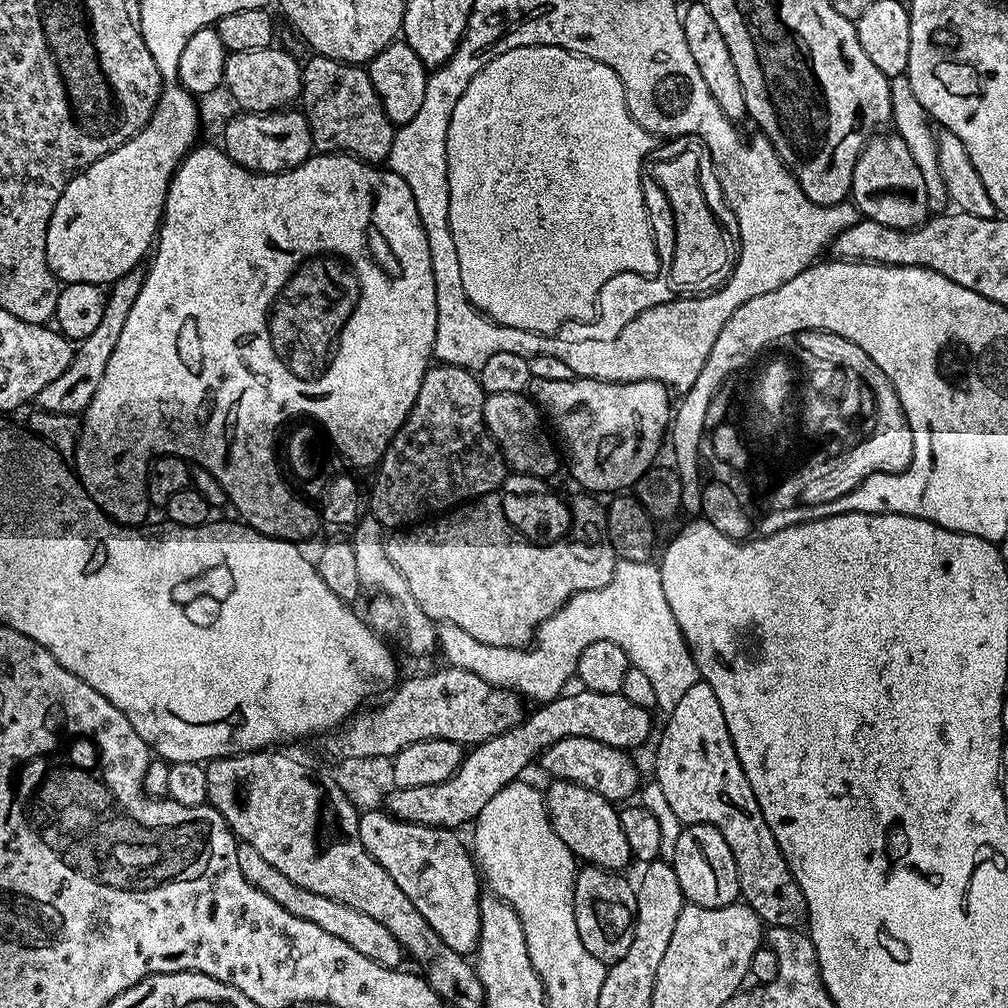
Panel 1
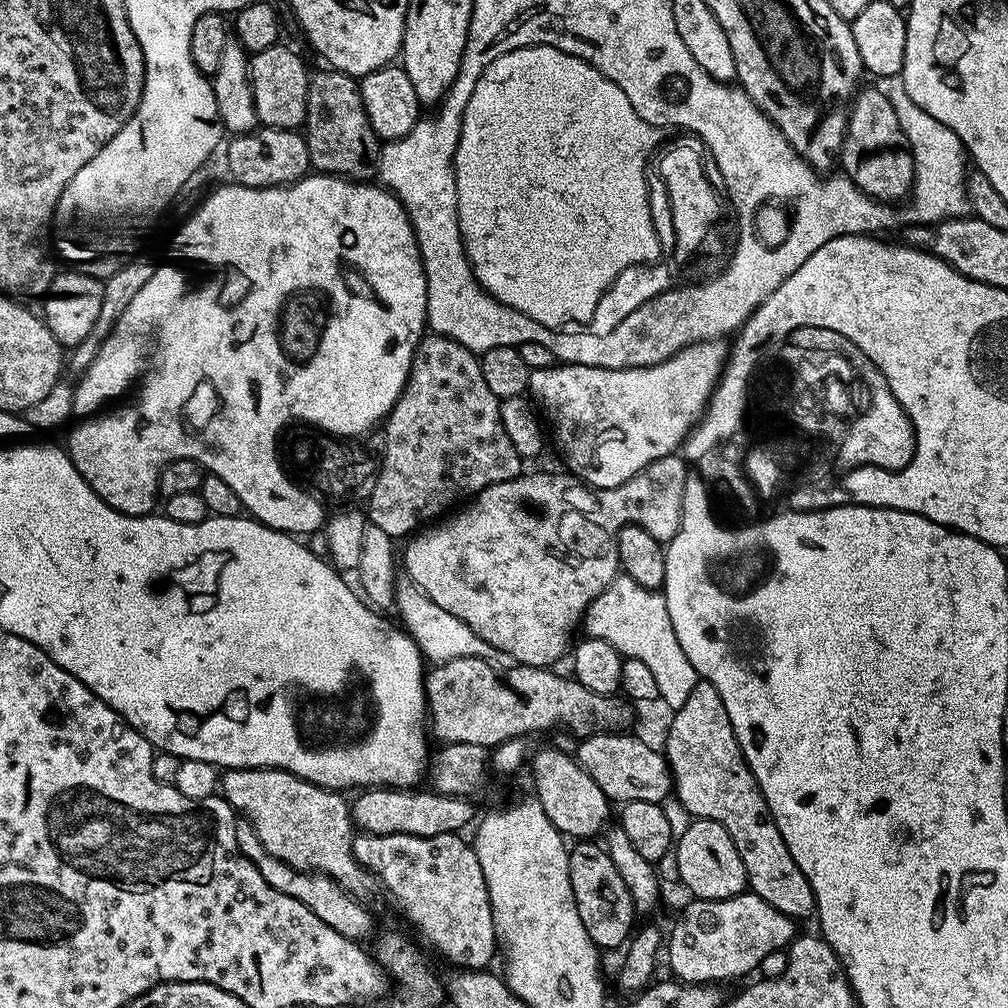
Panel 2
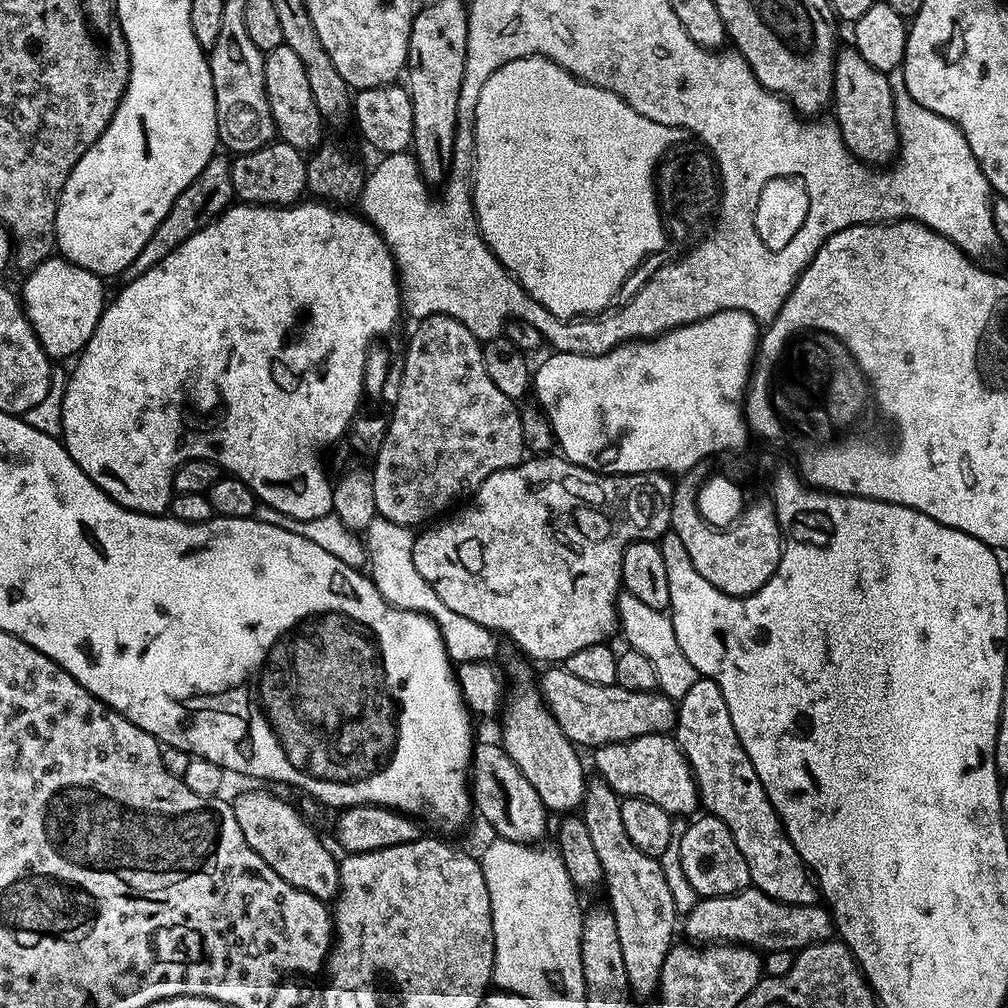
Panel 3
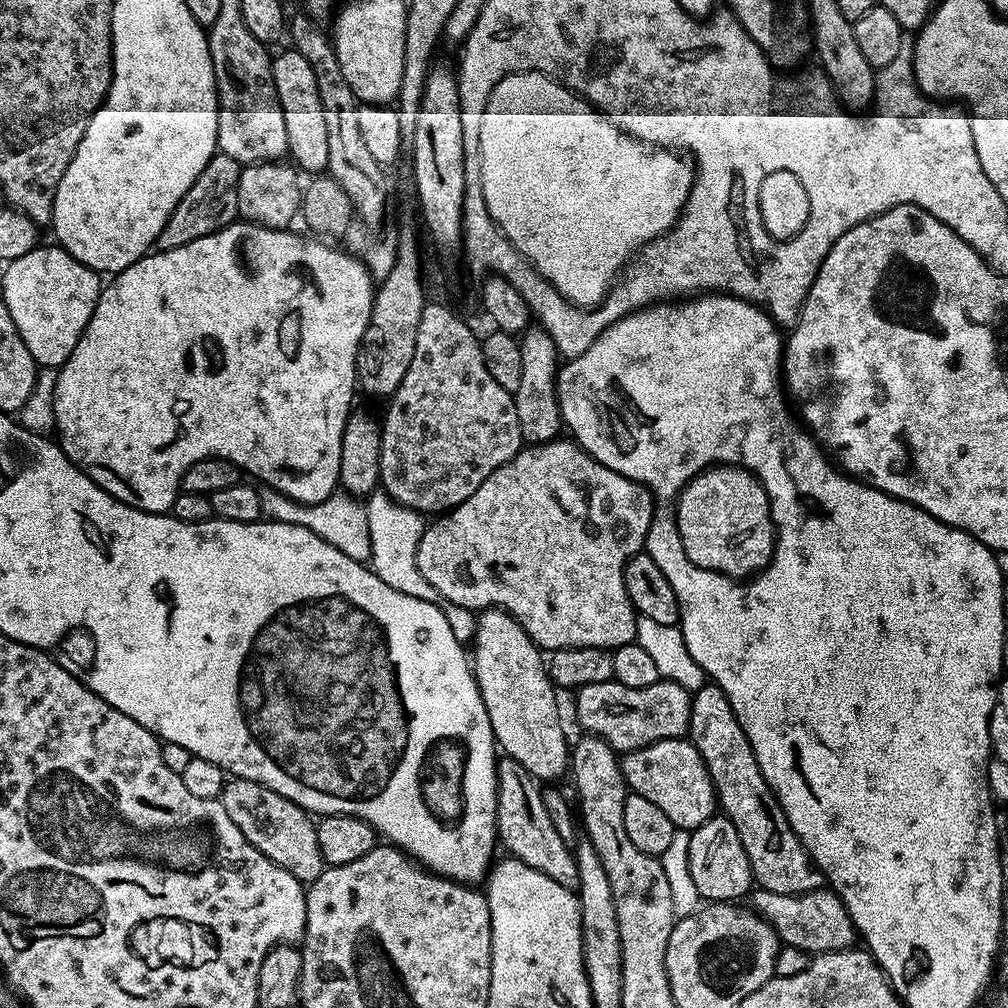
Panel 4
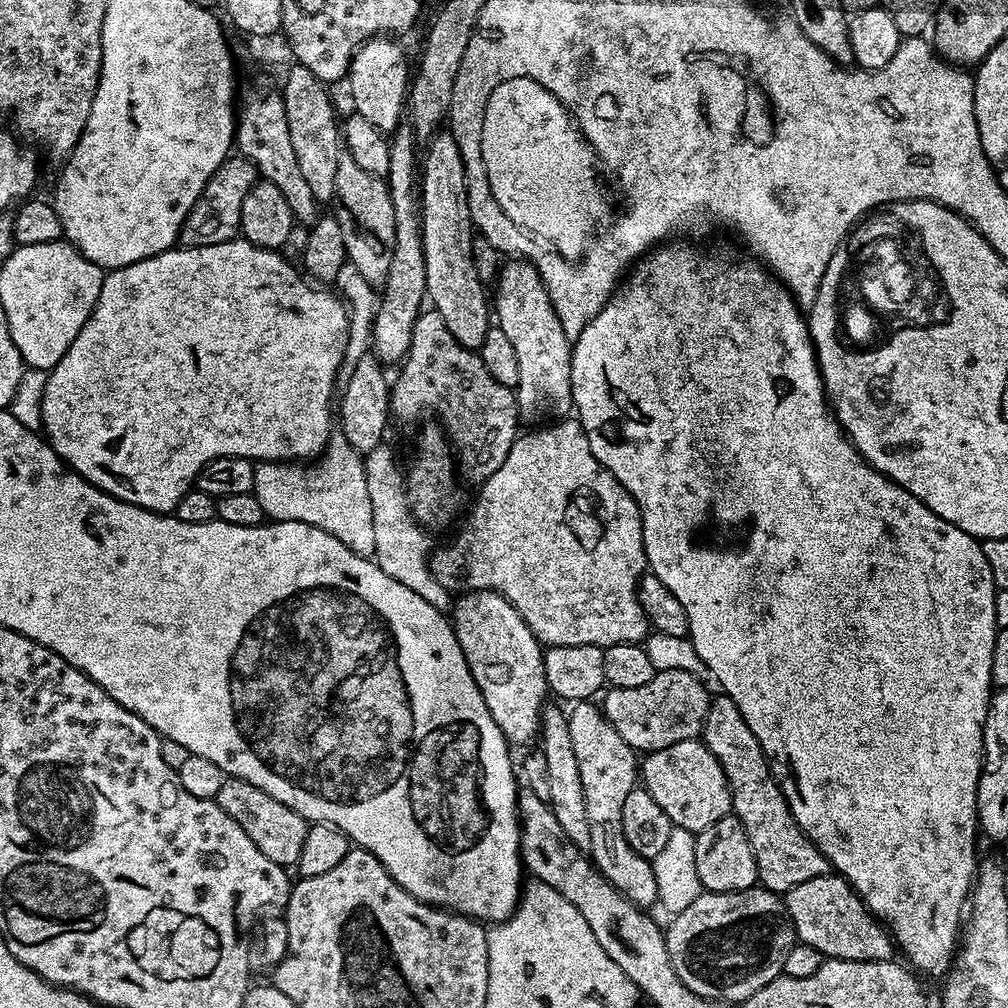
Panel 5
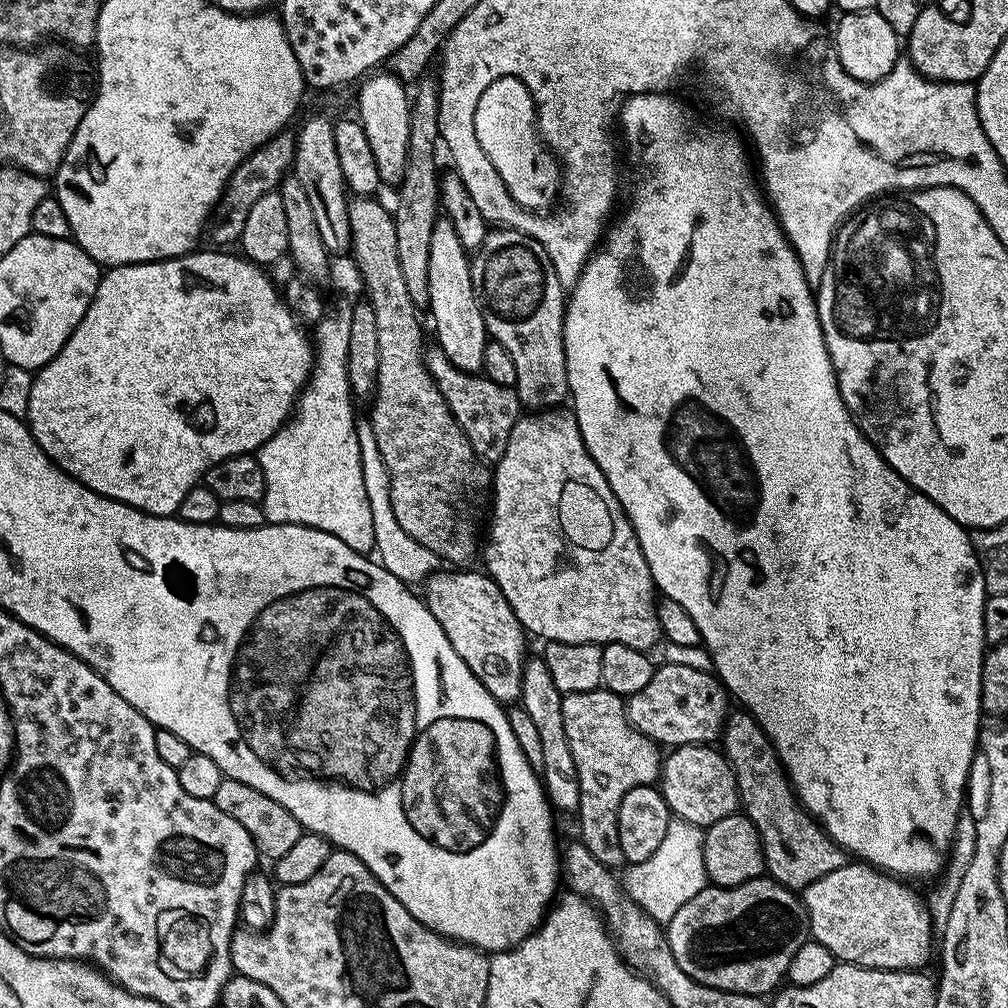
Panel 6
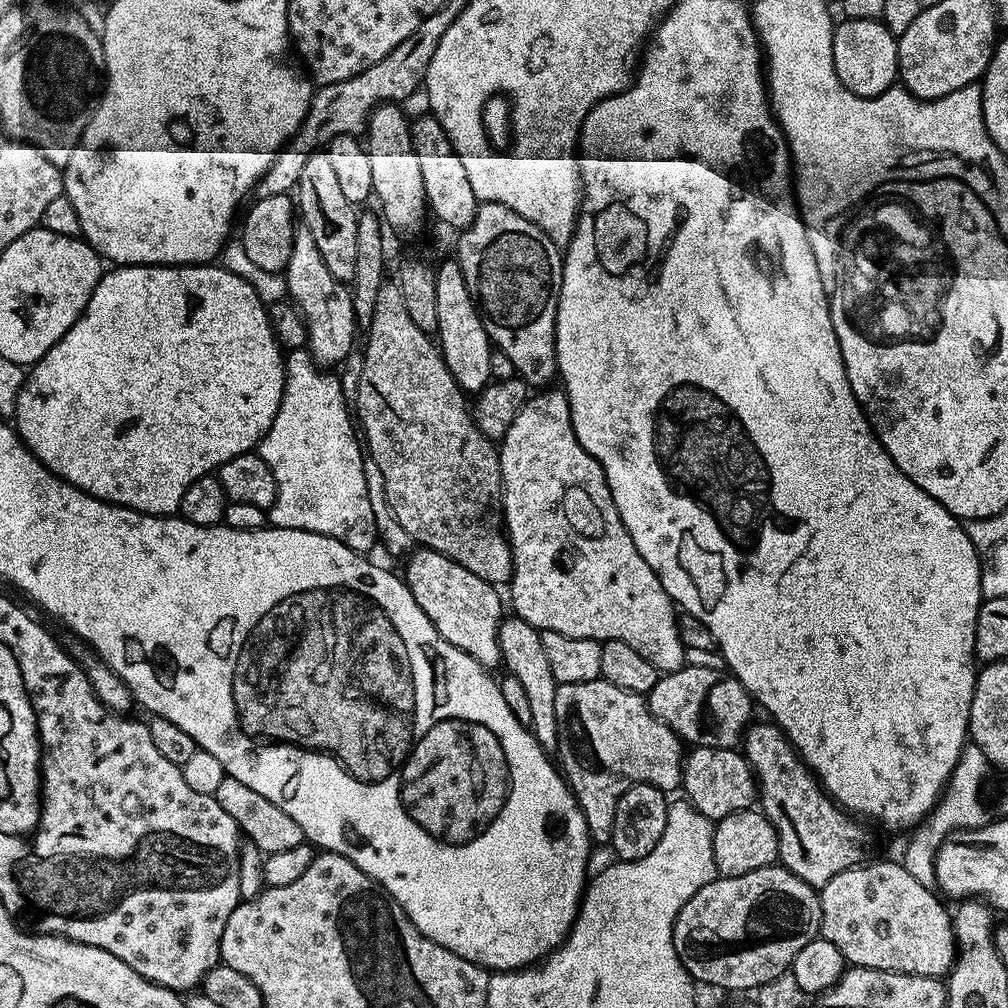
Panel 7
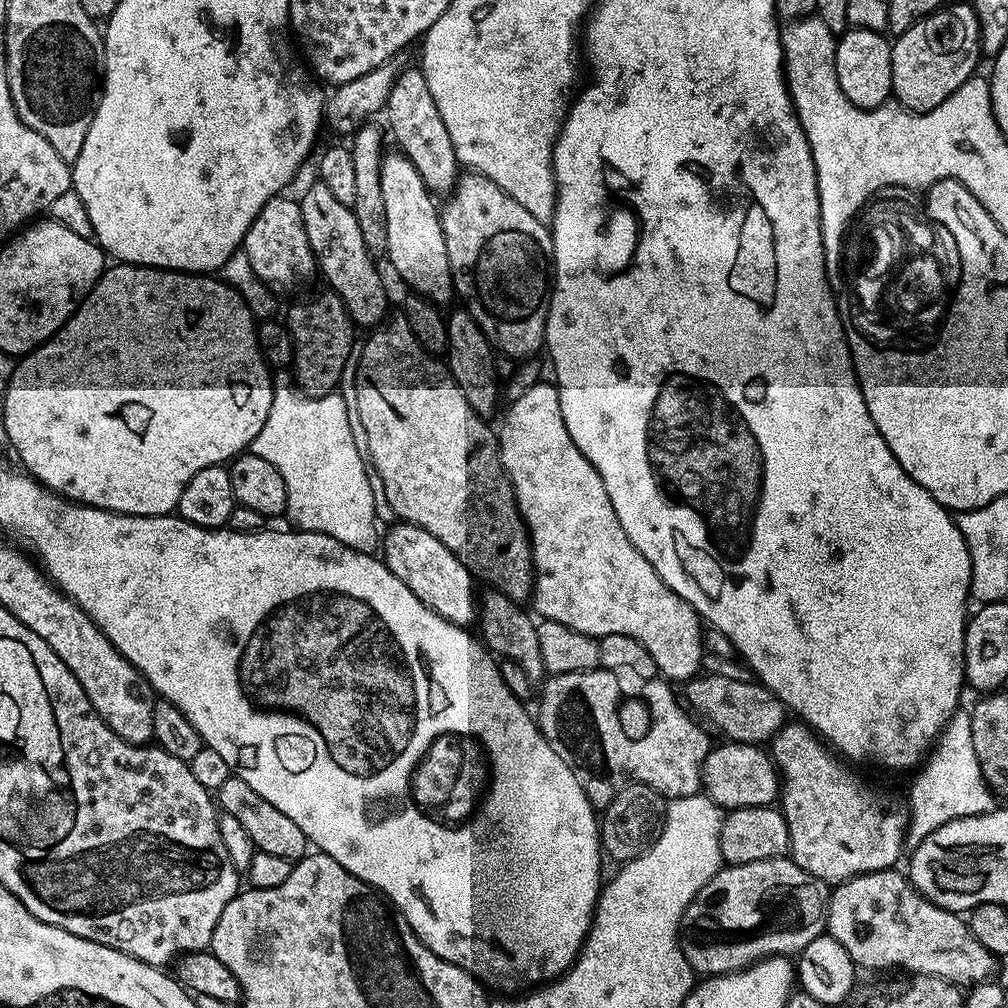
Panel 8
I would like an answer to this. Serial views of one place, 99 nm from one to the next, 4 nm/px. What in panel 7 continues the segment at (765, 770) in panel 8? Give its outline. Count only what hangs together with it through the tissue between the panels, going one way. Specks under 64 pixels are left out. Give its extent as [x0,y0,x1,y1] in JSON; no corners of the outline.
[682,747,758,822]

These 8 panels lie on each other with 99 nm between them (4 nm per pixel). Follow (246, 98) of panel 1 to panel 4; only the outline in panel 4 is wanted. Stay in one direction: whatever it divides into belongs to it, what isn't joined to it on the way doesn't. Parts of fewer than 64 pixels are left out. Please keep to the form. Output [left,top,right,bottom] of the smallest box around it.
[272,50,330,174]

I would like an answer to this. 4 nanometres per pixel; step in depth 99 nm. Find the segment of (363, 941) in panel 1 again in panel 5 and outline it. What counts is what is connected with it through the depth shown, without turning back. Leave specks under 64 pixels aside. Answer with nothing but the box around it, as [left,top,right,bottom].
[215,778,310,865]

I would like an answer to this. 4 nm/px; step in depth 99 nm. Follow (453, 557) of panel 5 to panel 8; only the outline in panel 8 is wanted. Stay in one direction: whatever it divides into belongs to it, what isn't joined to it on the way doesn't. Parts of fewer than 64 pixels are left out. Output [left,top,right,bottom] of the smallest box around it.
[498,382,706,682]

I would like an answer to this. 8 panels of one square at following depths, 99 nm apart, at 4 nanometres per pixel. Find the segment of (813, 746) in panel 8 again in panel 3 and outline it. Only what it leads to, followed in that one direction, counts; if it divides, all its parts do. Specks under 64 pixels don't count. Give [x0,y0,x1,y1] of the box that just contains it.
[674,678,818,904]

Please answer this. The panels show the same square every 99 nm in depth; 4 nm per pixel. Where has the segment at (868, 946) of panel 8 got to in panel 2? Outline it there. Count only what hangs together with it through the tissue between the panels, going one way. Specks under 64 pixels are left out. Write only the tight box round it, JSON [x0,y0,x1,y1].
[666,890,798,986]

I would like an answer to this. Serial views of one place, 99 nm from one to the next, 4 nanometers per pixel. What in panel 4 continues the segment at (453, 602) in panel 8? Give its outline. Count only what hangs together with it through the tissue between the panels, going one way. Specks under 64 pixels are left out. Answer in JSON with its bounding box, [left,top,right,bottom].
[470,608,570,782]

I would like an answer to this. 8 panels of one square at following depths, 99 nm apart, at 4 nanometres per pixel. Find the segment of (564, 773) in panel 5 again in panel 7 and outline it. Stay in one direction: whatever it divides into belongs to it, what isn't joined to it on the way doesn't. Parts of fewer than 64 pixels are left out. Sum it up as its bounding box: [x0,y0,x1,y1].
[498,614,558,754]

